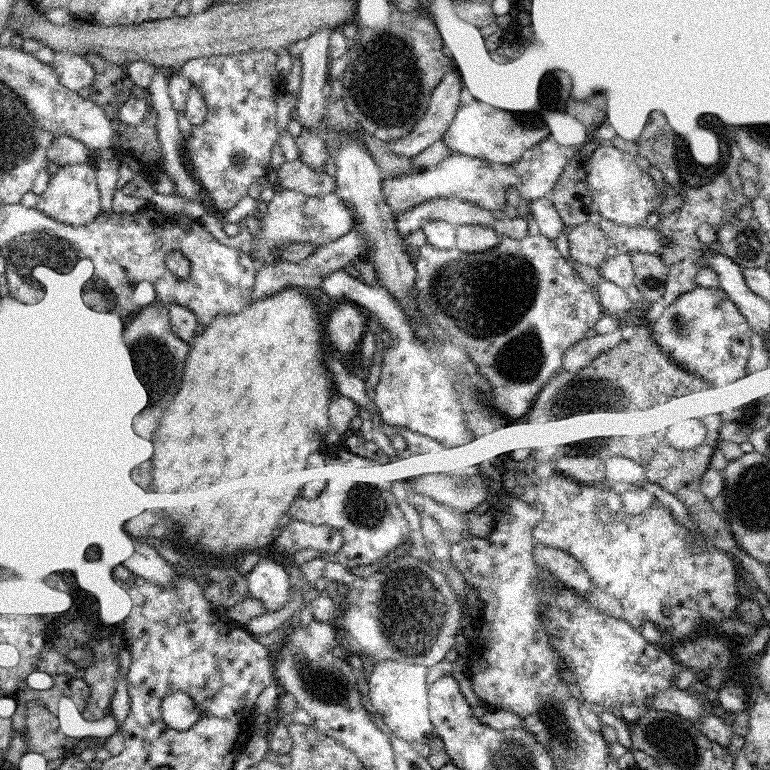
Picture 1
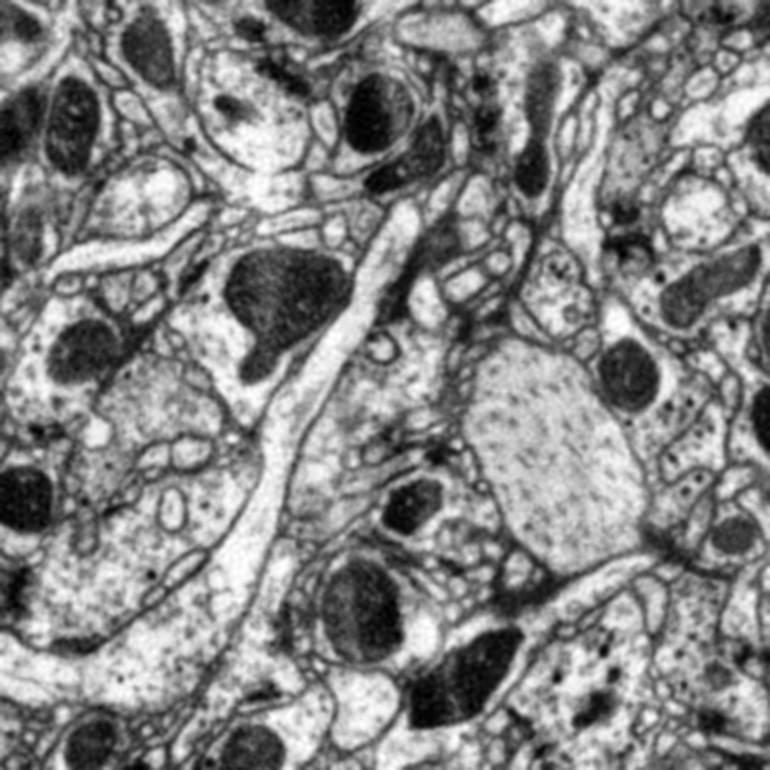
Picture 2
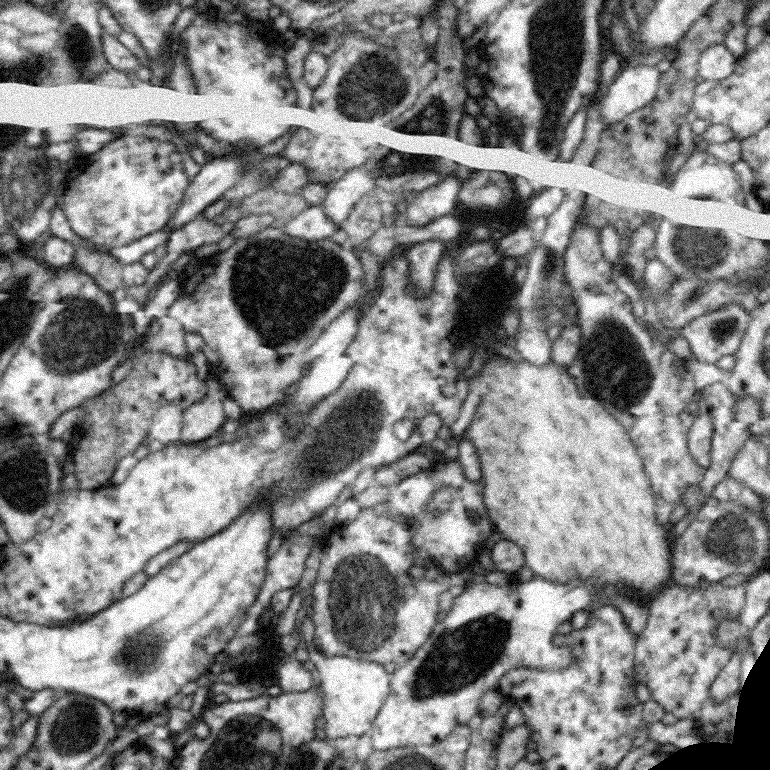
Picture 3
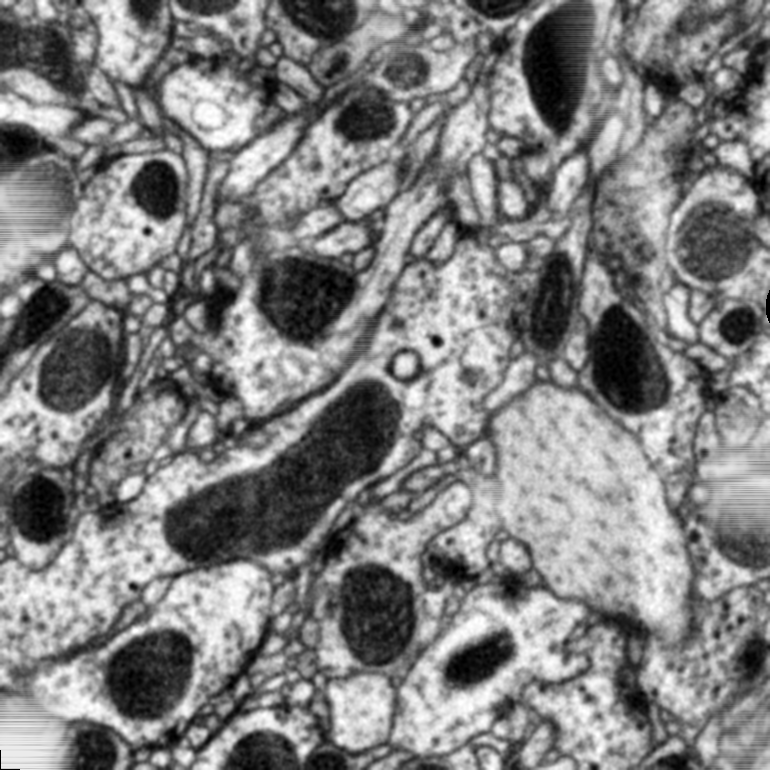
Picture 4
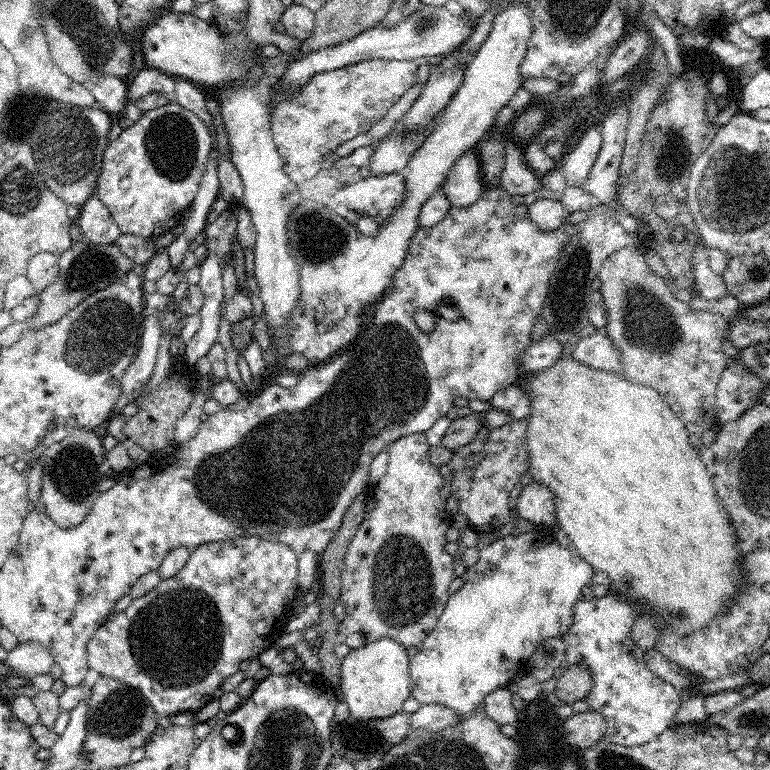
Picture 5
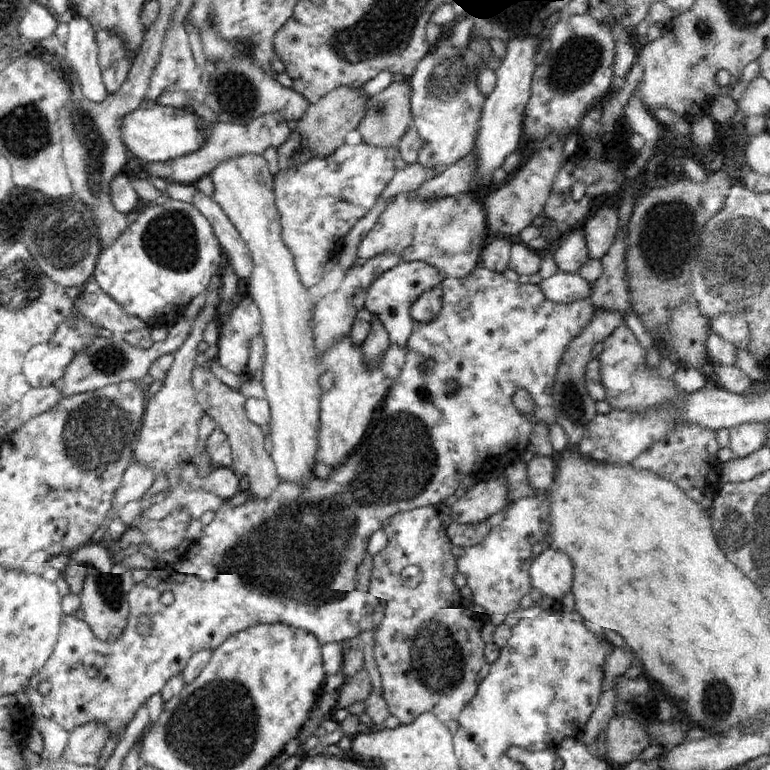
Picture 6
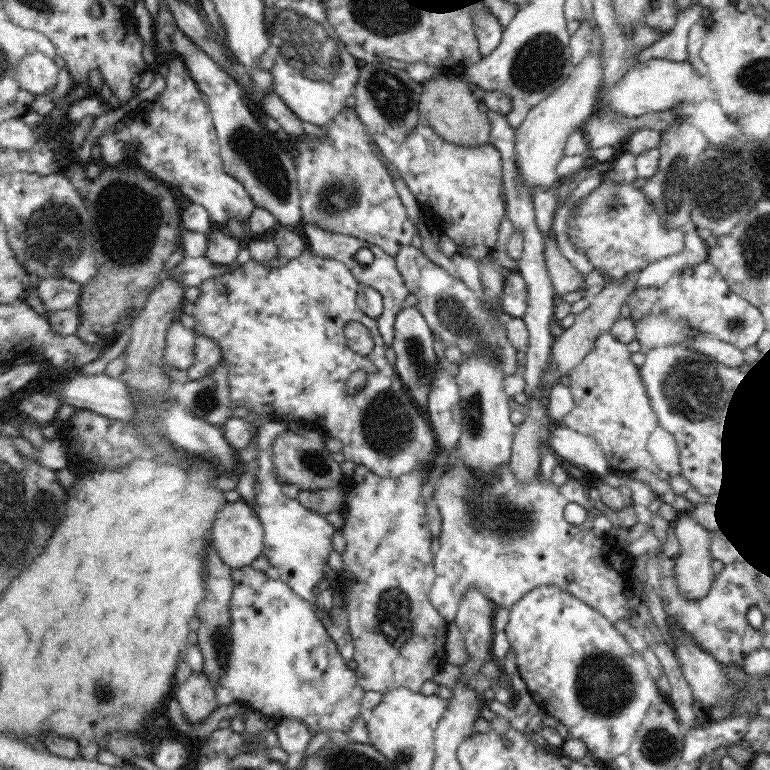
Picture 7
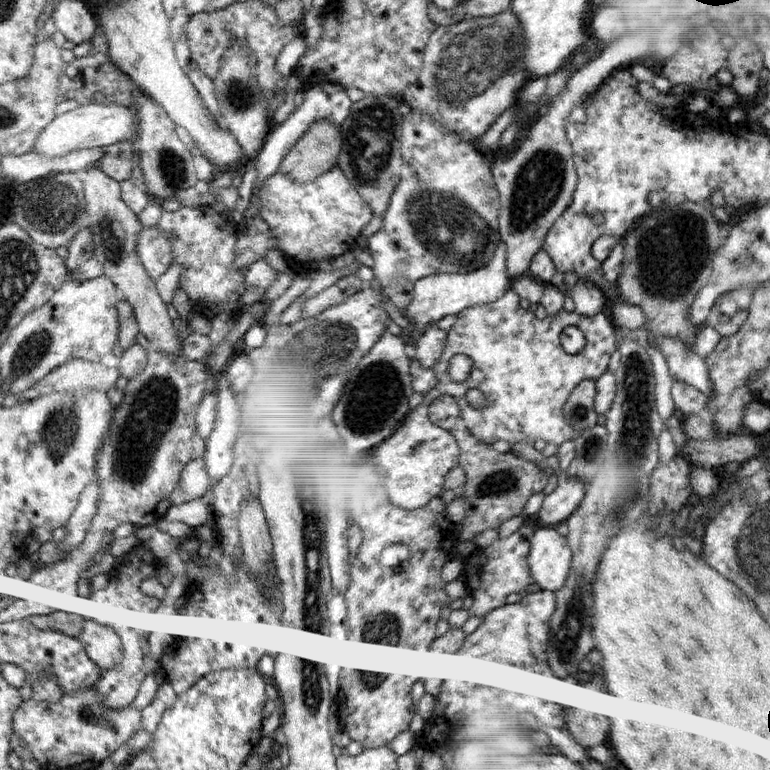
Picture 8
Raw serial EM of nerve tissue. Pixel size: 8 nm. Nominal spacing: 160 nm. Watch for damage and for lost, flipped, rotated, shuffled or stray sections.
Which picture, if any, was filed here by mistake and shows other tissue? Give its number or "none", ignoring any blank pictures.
none

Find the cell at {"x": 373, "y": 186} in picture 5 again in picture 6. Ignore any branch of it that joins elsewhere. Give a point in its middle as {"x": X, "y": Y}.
{"x": 391, "y": 298}

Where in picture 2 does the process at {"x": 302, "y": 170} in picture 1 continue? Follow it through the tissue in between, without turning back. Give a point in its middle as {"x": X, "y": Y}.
{"x": 479, "y": 198}

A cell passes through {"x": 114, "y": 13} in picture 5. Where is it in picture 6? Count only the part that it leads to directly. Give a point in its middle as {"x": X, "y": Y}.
{"x": 80, "y": 51}

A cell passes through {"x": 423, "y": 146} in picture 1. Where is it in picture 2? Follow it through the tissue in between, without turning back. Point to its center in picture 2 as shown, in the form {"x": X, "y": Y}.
{"x": 322, "y": 112}

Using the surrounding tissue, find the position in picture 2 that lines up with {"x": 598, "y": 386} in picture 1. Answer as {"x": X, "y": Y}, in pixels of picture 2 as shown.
{"x": 168, "y": 397}

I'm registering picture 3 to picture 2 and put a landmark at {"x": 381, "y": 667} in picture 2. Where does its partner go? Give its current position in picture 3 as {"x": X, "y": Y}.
{"x": 376, "y": 651}

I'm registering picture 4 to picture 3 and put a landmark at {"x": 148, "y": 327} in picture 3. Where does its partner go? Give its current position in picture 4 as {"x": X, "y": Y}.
{"x": 144, "y": 345}

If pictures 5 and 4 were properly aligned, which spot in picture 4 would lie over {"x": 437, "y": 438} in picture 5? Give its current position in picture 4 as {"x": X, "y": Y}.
{"x": 415, "y": 483}

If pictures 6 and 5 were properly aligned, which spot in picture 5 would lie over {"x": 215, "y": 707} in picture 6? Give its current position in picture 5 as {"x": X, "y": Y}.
{"x": 185, "y": 622}

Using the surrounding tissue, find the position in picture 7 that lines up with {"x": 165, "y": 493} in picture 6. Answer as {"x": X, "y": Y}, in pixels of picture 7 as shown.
{"x": 623, "y": 446}

